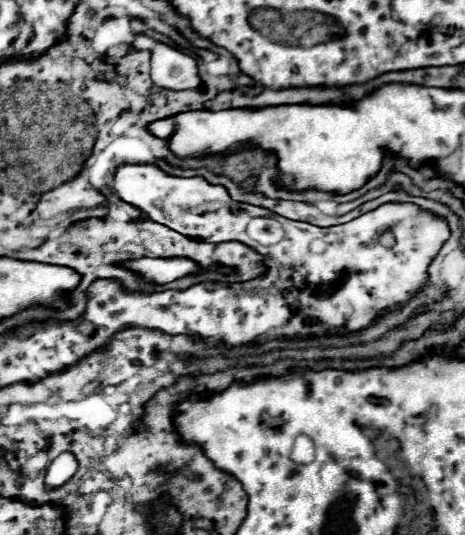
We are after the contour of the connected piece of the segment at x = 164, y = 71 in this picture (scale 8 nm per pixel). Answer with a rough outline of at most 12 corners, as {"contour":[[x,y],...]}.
{"contour":[[141,34],[135,52],[151,50],[152,81],[175,91],[199,86],[197,62]]}

